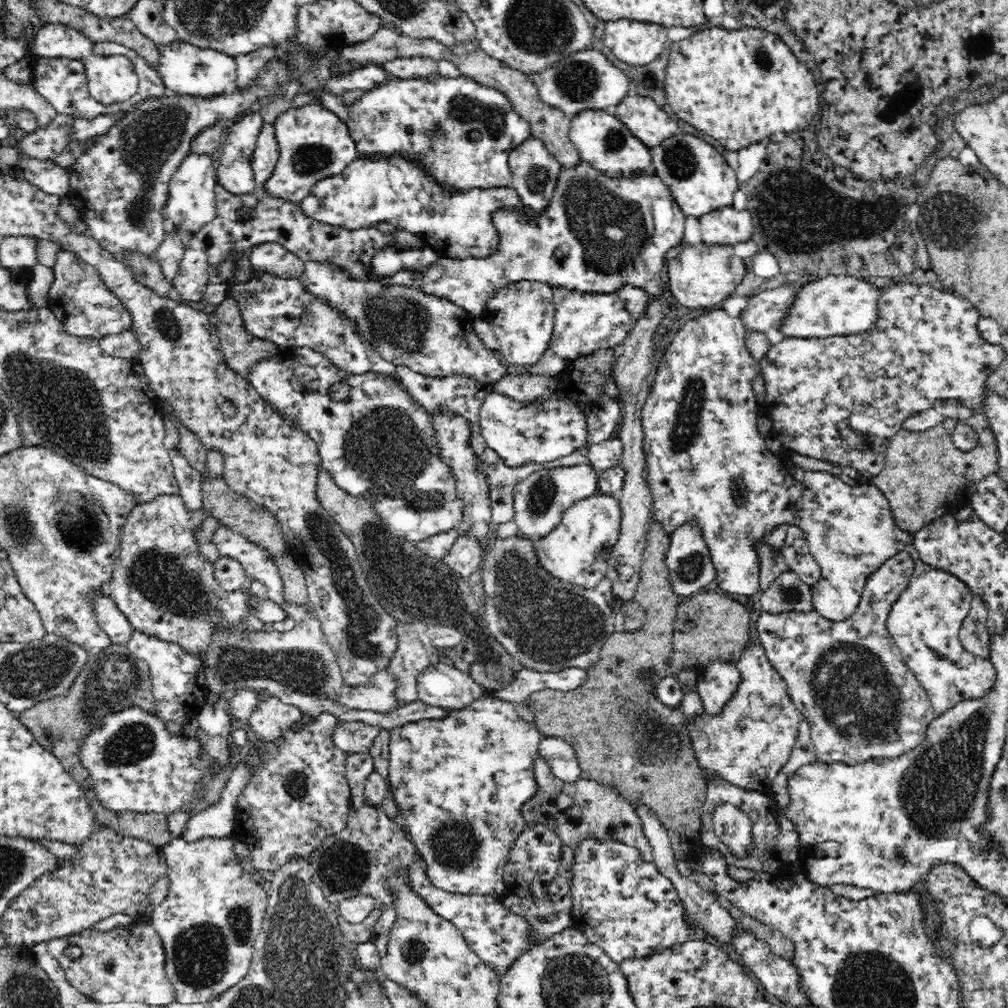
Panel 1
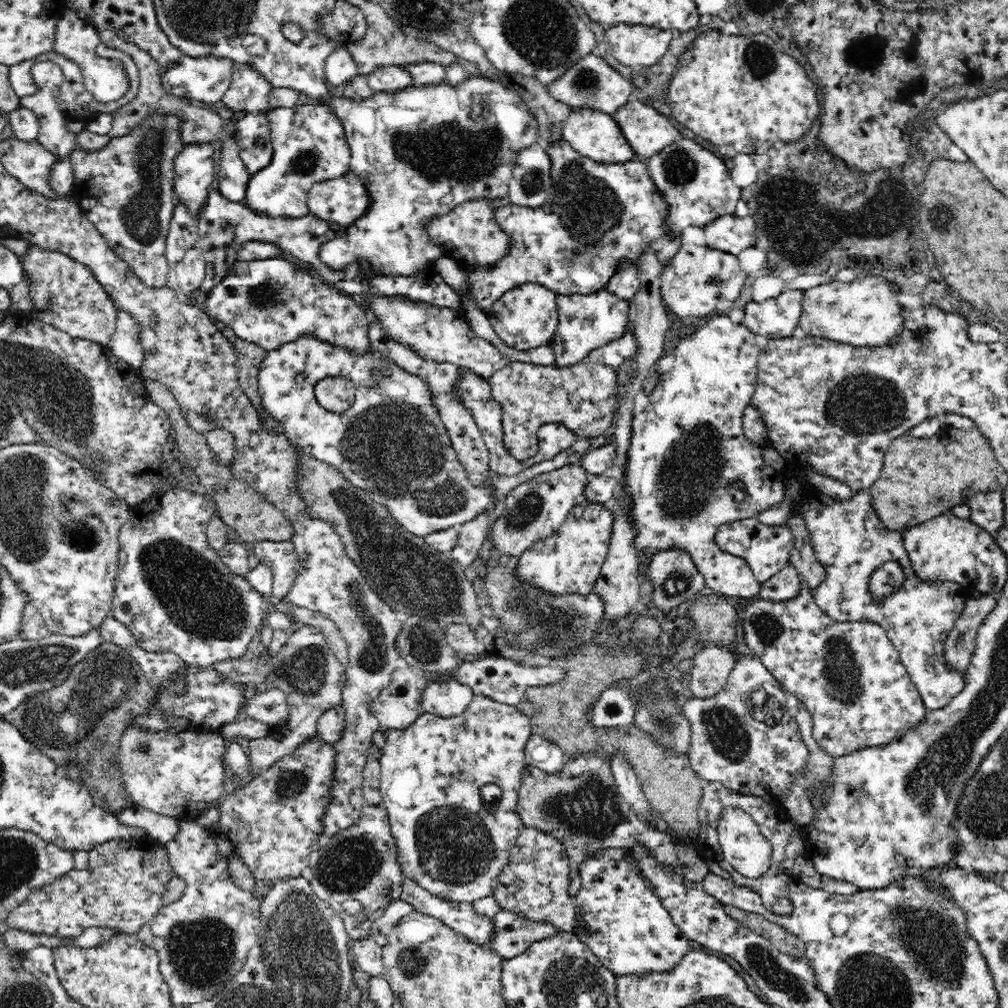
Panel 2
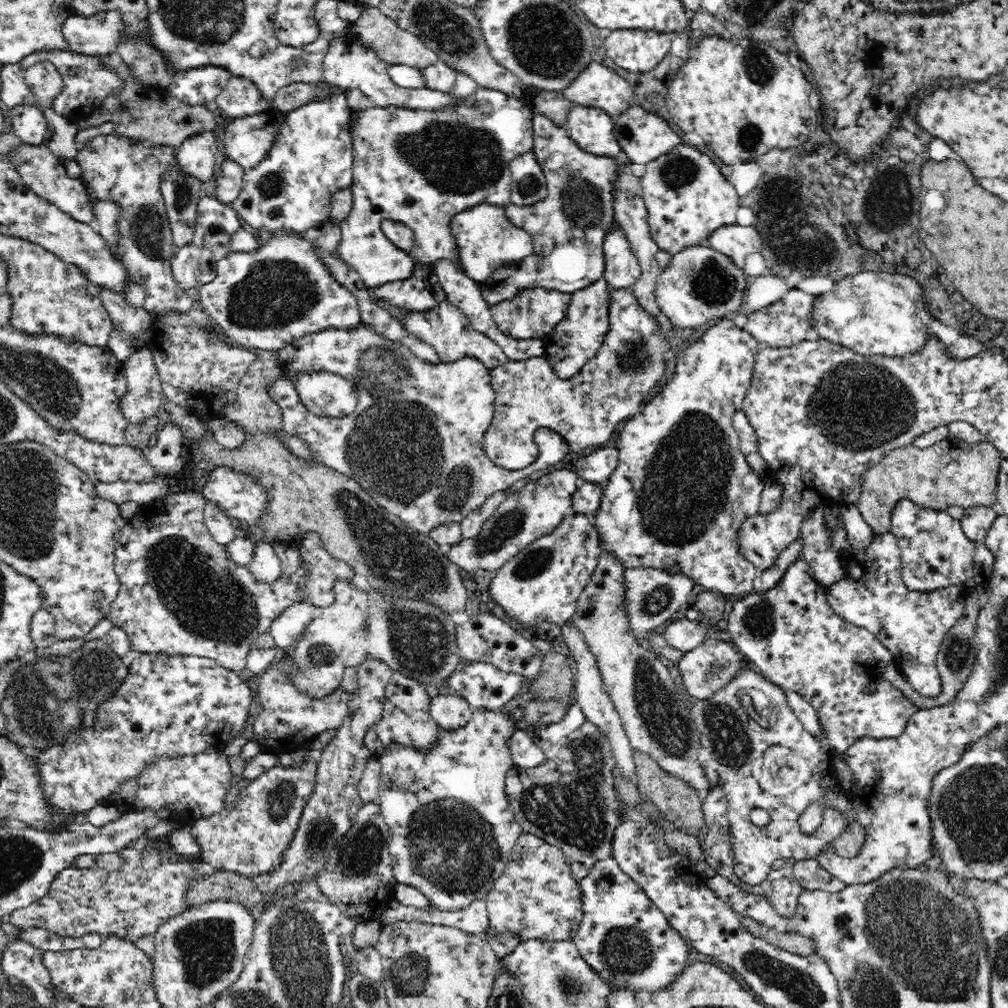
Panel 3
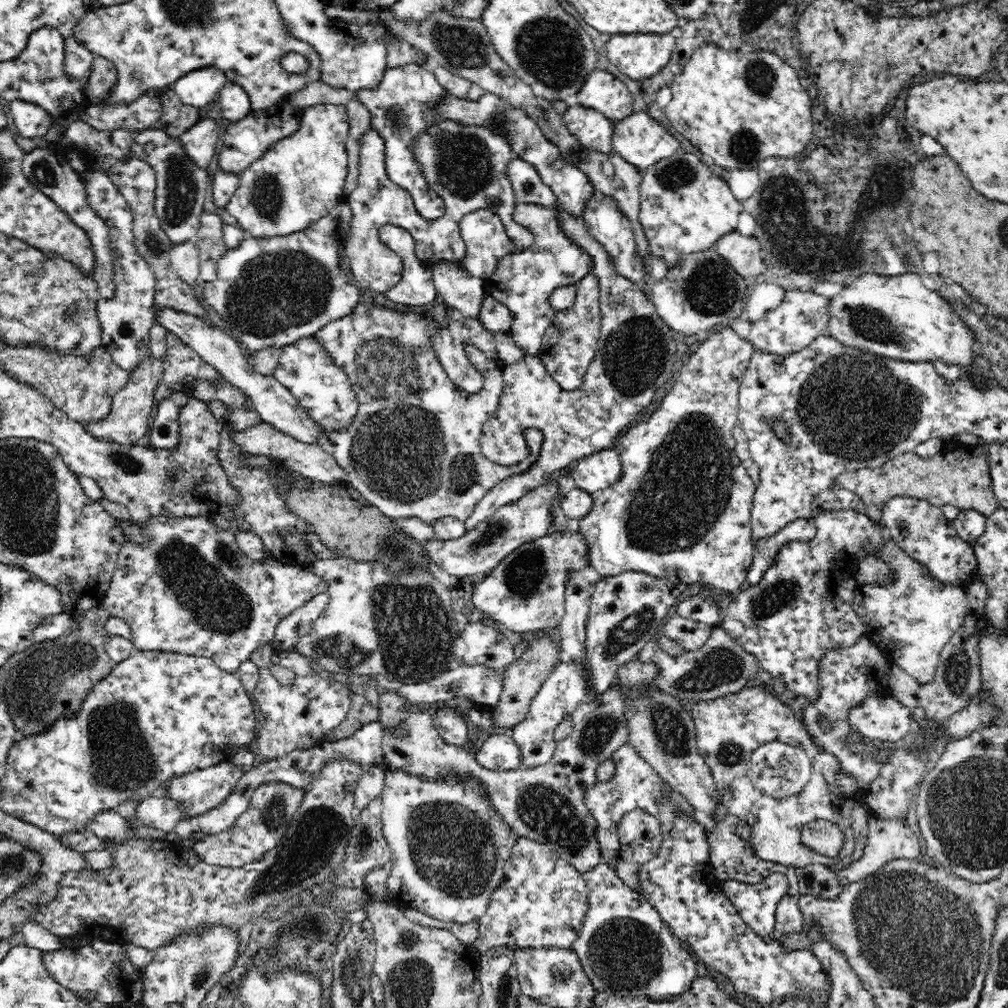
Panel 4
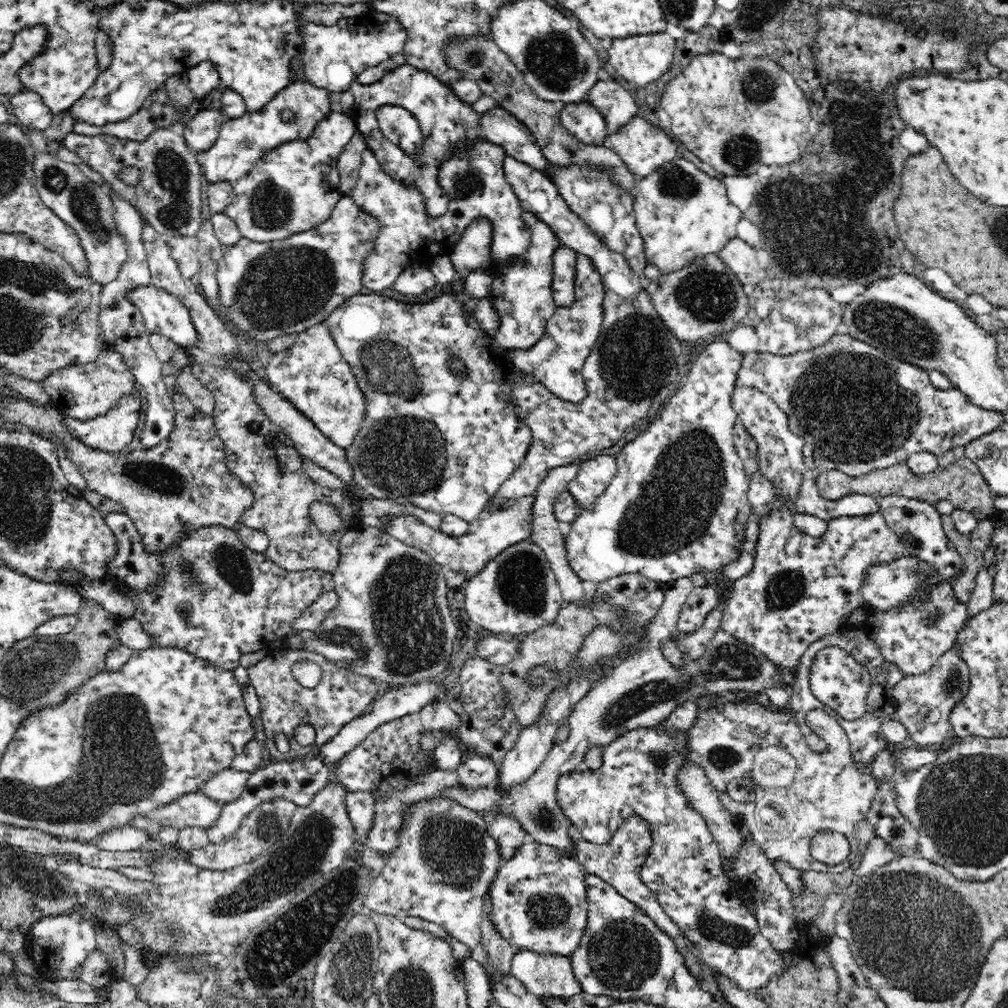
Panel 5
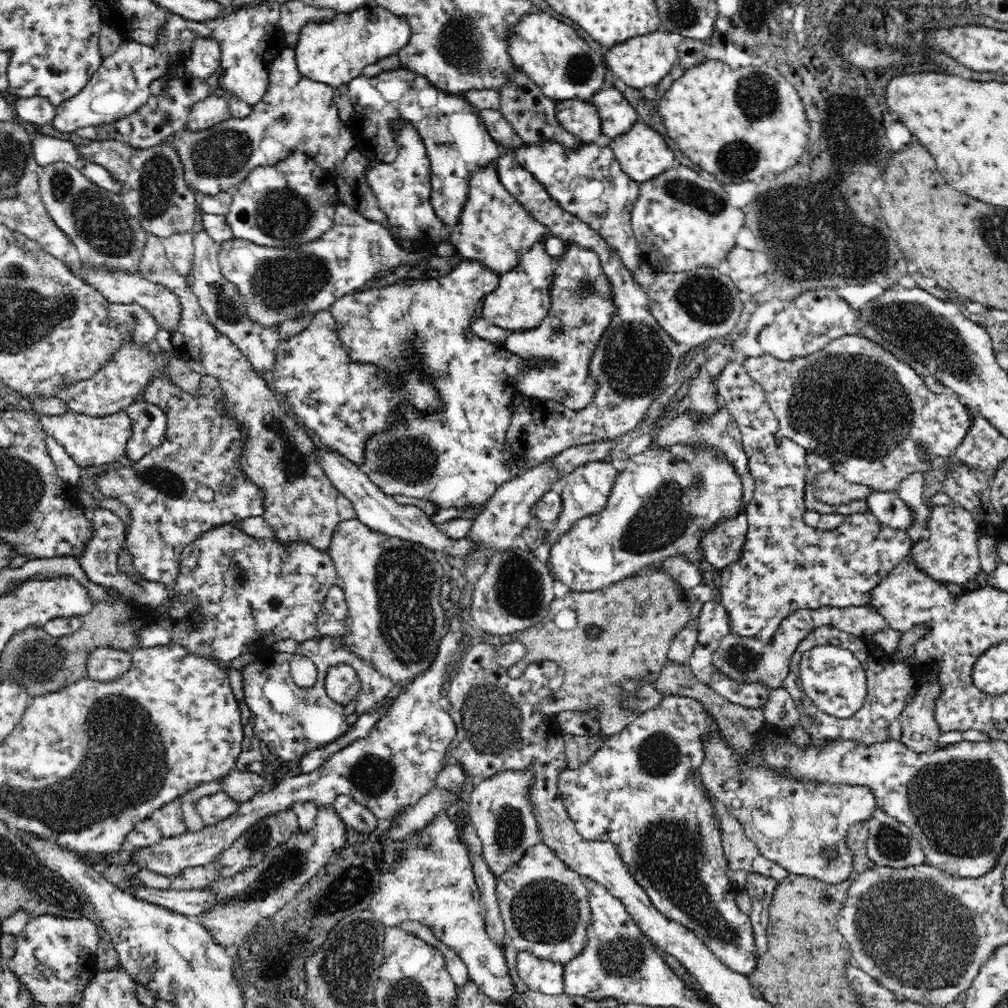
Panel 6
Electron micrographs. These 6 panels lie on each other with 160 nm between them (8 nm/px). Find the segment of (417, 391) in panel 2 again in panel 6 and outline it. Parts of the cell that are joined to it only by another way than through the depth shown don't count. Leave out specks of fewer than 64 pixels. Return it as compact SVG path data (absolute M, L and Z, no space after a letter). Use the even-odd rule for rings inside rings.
M462 260L456 268L440 278L424 278L422 276L402 278L402 280L387 286L366 288L352 294L346 294L329 306L329 312L338 323L339 340L350 359L360 364L377 364L381 368L387 368L392 375L402 375L406 372L405 369L413 363L413 360L420 357L419 360L423 363L423 368L430 373L430 376L434 377L434 385L438 389L438 395L441 396L441 408L438 408L438 411L430 412L430 415L428 415L428 413L416 411L412 405L408 405L401 412L398 424L386 428L385 431L378 432L374 436L370 436L370 440L366 444L366 460L362 461L361 469L384 494L391 497L396 496L396 494L402 494L402 496L410 496L410 498L426 498L426 500L430 500L430 502L434 502L438 507L442 508L465 508L468 504L473 504L473 508L476 508L476 506L484 504L501 484L519 475L520 472L518 472L516 465L506 463L510 456L510 453L506 450L506 434L511 425L511 405L516 394L518 376L522 374L521 372L524 369L538 368L542 365L554 367L554 361L550 359L534 359L534 357L524 361L522 357L514 356L514 353L510 353L498 342L484 340L473 333L471 323L473 322L472 316L476 312L476 306L486 294L494 292L498 283L499 275L480 261Z

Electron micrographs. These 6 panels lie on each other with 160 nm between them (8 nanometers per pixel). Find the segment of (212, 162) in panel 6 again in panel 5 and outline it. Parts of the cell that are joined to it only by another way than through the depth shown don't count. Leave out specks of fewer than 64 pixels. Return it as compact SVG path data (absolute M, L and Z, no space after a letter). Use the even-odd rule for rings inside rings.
M294 56L290 60L290 83L260 111L247 112L238 119L228 119L219 130L216 142L206 151L194 152L194 157L201 165L202 175L209 183L229 182L233 184L246 176L247 172L270 149L278 148L278 145L288 141L307 139L318 124L331 112L330 91L326 88L318 88L305 79L302 71L303 60L300 56Z

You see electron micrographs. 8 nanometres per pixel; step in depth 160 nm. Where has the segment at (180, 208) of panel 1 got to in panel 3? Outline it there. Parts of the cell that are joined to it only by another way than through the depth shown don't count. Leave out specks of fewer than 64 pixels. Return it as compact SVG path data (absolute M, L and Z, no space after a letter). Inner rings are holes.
M202 130L186 138L175 152L179 170L195 176L202 183L208 182L216 168L218 141L213 130Z

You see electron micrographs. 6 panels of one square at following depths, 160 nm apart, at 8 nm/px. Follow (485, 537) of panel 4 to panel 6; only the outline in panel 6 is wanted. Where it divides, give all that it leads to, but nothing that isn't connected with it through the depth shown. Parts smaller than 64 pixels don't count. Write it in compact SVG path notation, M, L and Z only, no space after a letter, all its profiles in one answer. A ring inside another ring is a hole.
M320 450L319 466L328 475L332 484L346 497L352 501L356 511L357 519L362 521L376 532L409 540L410 542L418 542L424 548L435 551L438 555L447 554L454 556L467 556L474 550L472 541L464 537L460 540L450 539L446 533L435 525L421 508L412 505L402 505L394 497L384 494L379 488L368 478L365 472L358 465L347 460L341 454L336 452L328 452L328 450Z

